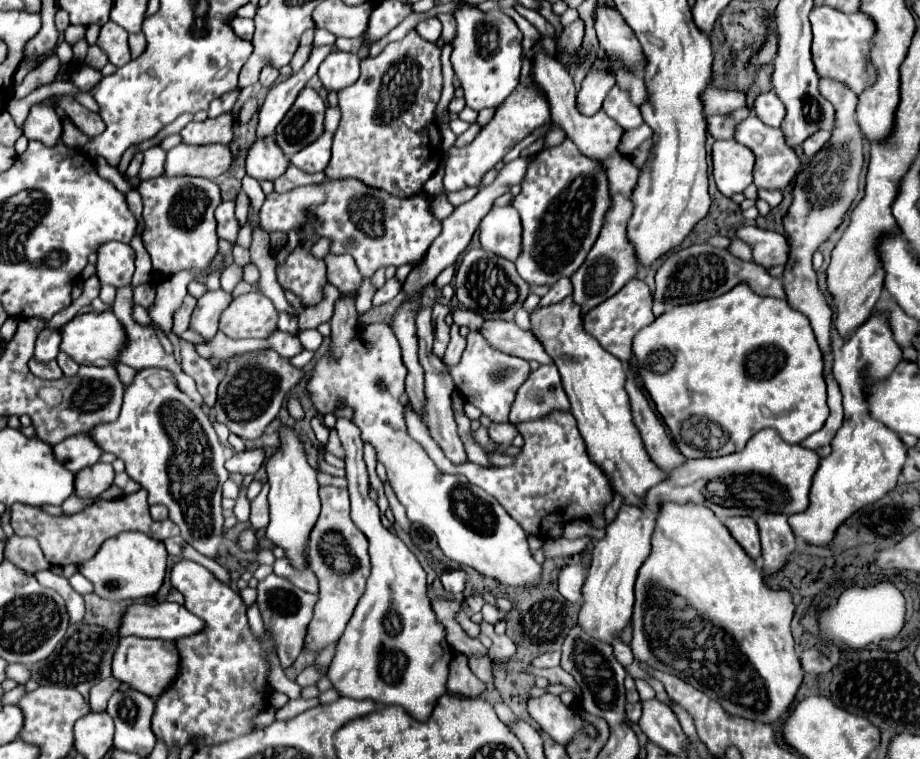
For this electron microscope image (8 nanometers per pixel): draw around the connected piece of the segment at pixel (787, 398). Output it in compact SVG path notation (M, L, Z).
M738 284L736 288L732 288L730 292L726 292L724 296L718 296L718 298L710 298L710 300L702 300L702 302L694 302L694 304L684 304L684 306L674 306L672 310L658 316L650 326L642 328L634 336L632 346L634 346L632 354L636 356L640 380L646 388L646 392L650 394L650 398L654 400L656 410L660 412L662 420L670 428L678 450L686 458L710 458L710 456L716 458L716 456L726 456L726 454L732 454L732 452L740 452L746 446L746 442L756 432L760 432L764 428L774 428L788 444L800 444L804 438L818 432L828 418L826 382L824 382L824 376L822 376L822 372L824 372L822 352L816 344L816 338L812 336L812 328L808 324L808 318L804 314L796 312L794 308L790 308L786 300L756 296L746 284Z

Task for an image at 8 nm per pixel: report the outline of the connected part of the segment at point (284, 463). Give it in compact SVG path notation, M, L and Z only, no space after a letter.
M290 426L280 428L280 448L266 462L268 484L270 484L270 524L266 528L266 536L274 546L282 546L286 550L286 558L292 560L294 566L304 566L306 560L306 544L310 530L314 528L320 514L320 498L318 498L318 470L314 470L306 460L304 444Z

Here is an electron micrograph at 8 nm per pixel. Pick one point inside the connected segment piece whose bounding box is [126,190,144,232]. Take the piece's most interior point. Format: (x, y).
(134, 199)

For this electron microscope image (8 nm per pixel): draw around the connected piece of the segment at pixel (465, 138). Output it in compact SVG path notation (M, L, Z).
M470 124L470 128L468 128L464 134L458 136L456 146L466 146L466 144L470 144L470 142L478 136L478 132L480 132L480 124Z

